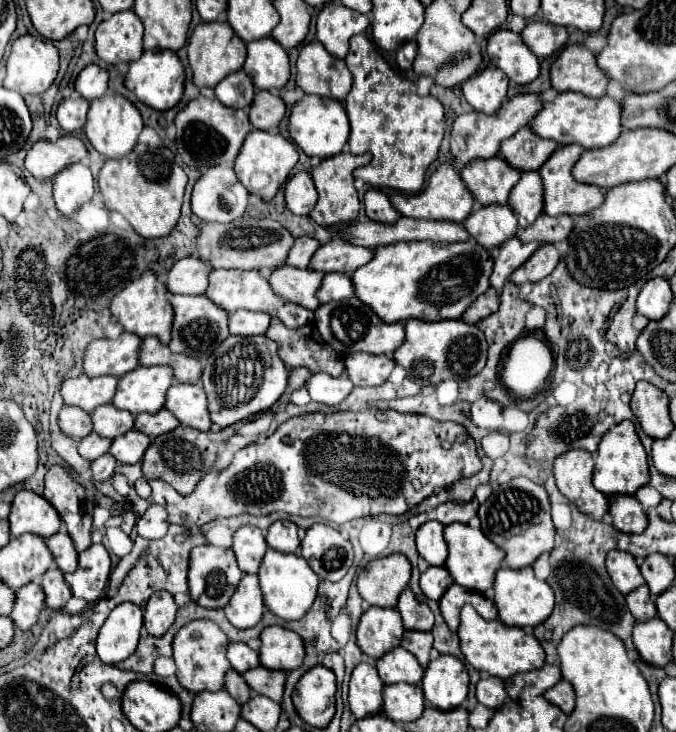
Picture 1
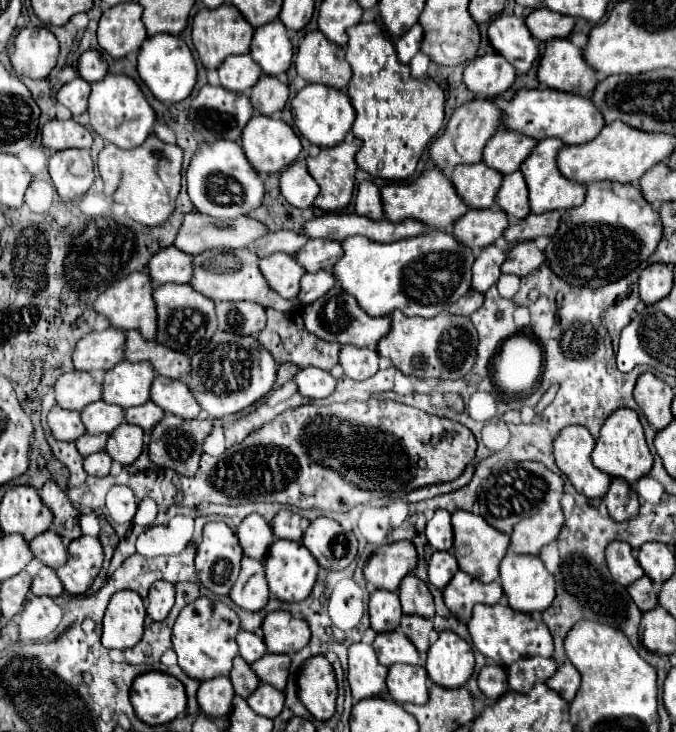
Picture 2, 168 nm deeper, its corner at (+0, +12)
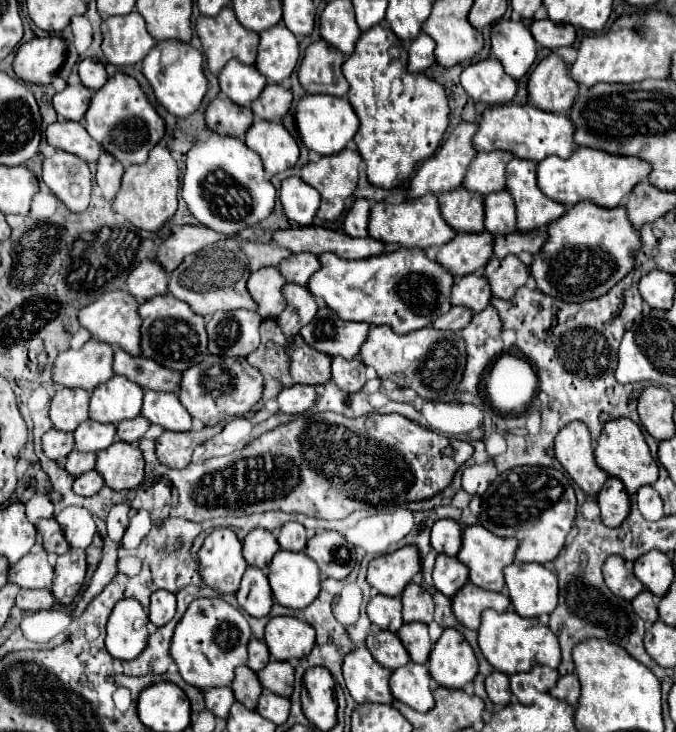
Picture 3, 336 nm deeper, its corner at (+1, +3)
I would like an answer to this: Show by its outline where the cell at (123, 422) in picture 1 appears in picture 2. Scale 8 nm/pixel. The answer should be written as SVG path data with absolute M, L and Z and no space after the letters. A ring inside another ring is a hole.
M98 400L82 410L82 422L88 434L110 434L118 424L124 422L124 410L114 404L106 404L104 400Z

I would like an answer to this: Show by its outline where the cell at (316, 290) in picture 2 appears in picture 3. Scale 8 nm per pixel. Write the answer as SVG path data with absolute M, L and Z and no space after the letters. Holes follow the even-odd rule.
M287 283L283 287L283 297L287 301L285 311L275 319L279 329L285 333L289 347L293 345L293 337L299 335L301 327L305 327L309 321L313 321L317 313L315 297L301 285Z

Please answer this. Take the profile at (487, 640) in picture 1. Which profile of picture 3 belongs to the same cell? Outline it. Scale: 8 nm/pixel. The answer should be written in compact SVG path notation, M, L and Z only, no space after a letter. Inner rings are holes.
M485 609L479 627L479 647L485 659L497 671L507 675L529 671L533 665L549 665L551 669L557 669L561 663L561 649L555 633L539 619L527 619L517 615L515 611L497 613L493 609ZM549 661L559 661L559 663L549 663Z

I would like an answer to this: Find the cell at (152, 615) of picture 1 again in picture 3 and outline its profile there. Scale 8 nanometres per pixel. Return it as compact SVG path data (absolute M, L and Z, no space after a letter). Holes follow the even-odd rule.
M157 591L151 597L149 605L149 621L157 627L167 625L167 621L175 615L175 593L169 591Z

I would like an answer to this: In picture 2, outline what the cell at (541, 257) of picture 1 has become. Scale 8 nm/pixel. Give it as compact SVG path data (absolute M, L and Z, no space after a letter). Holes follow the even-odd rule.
M534 240L518 242L518 244L510 250L506 262L502 264L502 272L506 272L506 274L516 274L516 276L524 278L524 276L528 276L530 272L538 270L544 260L546 260L546 256L544 256L542 250L536 248L536 242L534 242Z

